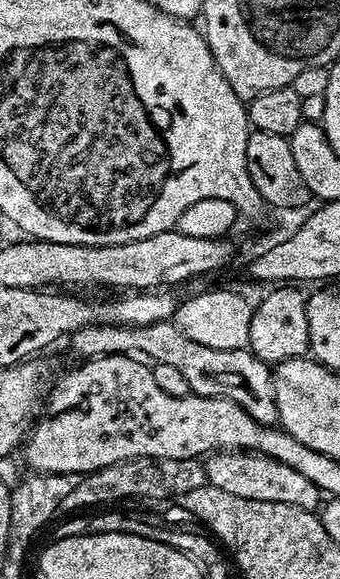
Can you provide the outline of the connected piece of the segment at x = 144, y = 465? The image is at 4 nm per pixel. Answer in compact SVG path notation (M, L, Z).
M126 459L105 469L88 471L80 478L73 493L65 497L62 510L79 511L82 507L99 509L104 505L119 505L122 499L178 501L185 493L193 493L193 489L205 486L208 486L207 469L199 459Z

